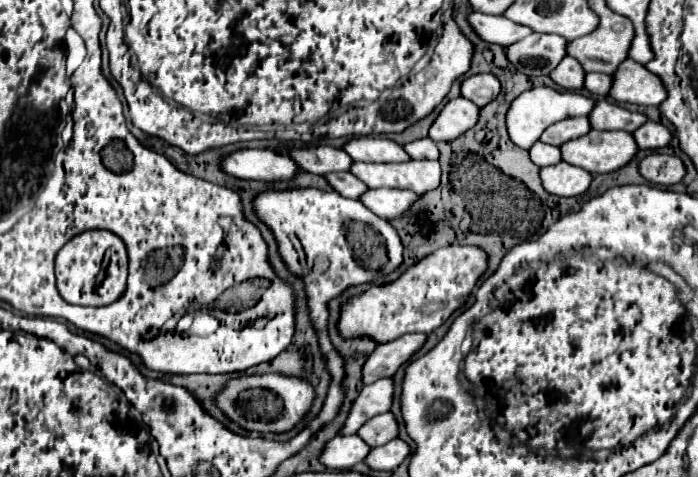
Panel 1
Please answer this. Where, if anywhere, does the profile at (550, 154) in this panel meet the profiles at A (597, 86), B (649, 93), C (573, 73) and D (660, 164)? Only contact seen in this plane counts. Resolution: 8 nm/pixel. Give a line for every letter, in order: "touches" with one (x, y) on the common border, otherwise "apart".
A: apart
B: apart
C: apart
D: apart

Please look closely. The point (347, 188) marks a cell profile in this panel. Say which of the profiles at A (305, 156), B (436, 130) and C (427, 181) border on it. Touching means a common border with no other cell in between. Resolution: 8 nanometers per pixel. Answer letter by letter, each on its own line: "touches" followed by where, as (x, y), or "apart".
A: touches (337, 171)
B: apart
C: touches (360, 179)

